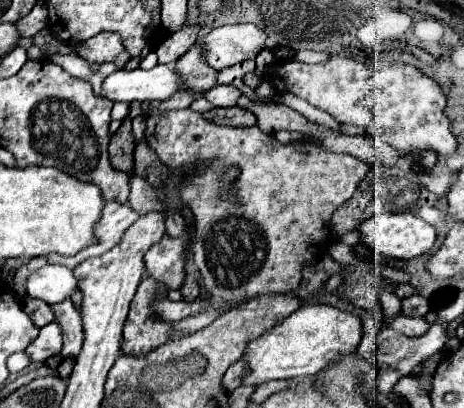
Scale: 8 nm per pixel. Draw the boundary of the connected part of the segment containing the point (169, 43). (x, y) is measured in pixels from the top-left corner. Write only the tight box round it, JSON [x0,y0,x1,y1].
[156,25,202,65]

